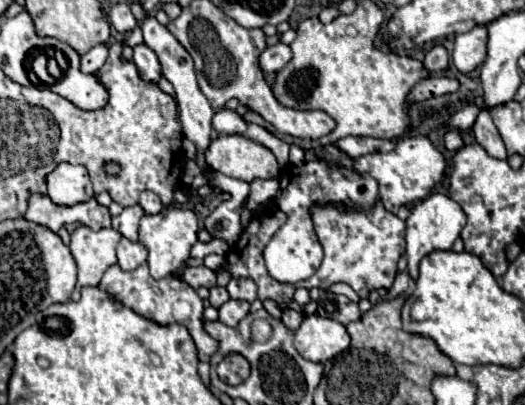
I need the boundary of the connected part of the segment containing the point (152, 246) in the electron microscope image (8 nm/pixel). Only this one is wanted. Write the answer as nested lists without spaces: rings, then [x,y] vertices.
[[[164,207],[158,215],[144,215],[140,221],[140,243],[148,247],[148,265],[154,279],[162,279],[174,273],[188,257],[192,245],[198,241],[196,237],[198,221],[194,211],[180,207]]]

